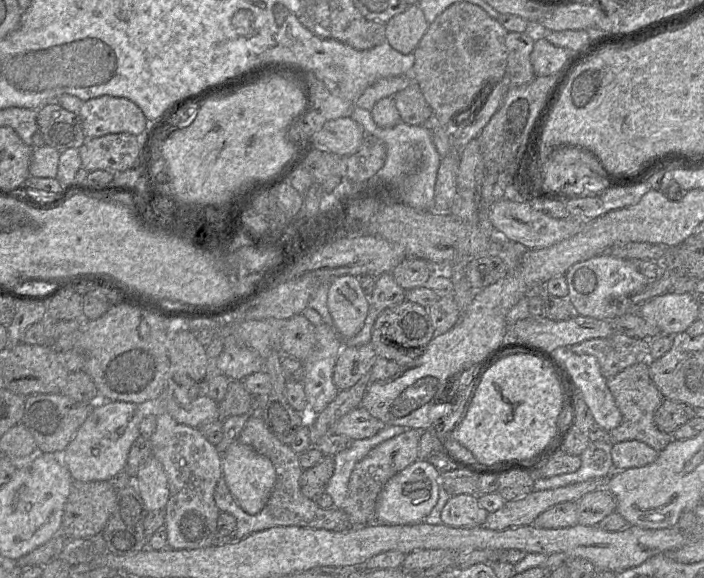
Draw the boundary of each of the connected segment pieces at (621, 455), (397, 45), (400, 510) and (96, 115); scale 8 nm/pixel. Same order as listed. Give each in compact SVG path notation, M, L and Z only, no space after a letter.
M628 440L613 443L610 447L610 455L614 471L622 471L643 467L655 462L659 452L644 442Z
M418 5L392 17L386 23L386 41L401 54L413 53L429 27L425 15Z
M426 459L415 462L396 473L382 488L376 501L376 521L388 525L412 525L425 520L439 498L439 472Z
M104 95L84 101L78 114L86 139L117 133L138 136L146 129L142 110L122 97Z

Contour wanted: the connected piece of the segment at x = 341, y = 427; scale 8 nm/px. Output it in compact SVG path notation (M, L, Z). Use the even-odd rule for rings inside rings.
M359 406L338 419L328 433L342 434L352 440L374 436L387 425Z

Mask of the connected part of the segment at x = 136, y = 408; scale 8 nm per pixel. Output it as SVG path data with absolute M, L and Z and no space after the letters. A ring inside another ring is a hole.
M99 400L61 455L74 481L108 481L122 471L133 442L140 434L139 424L150 406L124 401Z

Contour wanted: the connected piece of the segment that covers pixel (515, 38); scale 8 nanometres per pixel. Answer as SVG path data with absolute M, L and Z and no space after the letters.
M531 30L525 32L508 32L505 45L508 51L506 73L500 80L506 83L506 93L509 87L519 87L530 83L535 79L534 68L530 61L530 55L532 53L535 43L535 37L532 35Z

